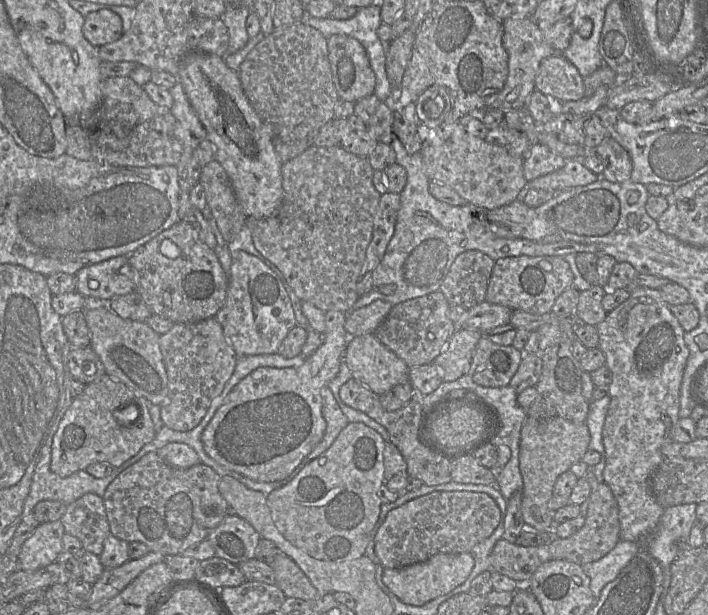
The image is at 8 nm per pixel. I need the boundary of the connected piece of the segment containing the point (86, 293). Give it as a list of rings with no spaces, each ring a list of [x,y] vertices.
[[[117,256],[89,265],[76,274],[76,291],[90,304],[108,304],[118,296],[135,291],[129,257]]]

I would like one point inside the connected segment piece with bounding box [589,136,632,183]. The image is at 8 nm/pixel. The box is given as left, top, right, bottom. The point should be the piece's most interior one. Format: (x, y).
(617, 163)

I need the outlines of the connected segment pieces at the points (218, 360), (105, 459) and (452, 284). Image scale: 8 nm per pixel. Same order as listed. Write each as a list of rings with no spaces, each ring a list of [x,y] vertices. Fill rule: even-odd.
[[[215,317],[195,323],[174,324],[167,333],[160,336],[160,349],[168,376],[168,394],[161,405],[162,421],[164,426],[173,430],[191,431],[202,421],[214,398],[221,394],[231,378],[238,360],[237,354]]]
[[[108,375],[86,385],[83,394],[74,398],[52,441],[51,470],[60,477],[67,477],[95,463],[121,466],[157,434],[149,414],[151,405],[147,399],[137,396],[124,383]],[[120,407],[123,407],[120,414],[126,411],[127,422],[133,425],[134,432],[129,431],[128,423],[123,423],[119,417]]]
[[[470,250],[459,254],[443,280],[440,291],[450,305],[467,310],[486,300],[486,291],[495,261]]]

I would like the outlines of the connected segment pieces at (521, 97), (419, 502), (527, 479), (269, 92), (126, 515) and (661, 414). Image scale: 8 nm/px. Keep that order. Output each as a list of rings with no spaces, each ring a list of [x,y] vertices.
[[[509,17],[502,21],[503,47],[508,55],[508,75],[504,87],[486,109],[526,111],[526,102],[535,90],[535,77],[543,59],[563,52],[570,44],[572,35],[571,18],[555,23],[535,23],[531,17]]]
[[[434,491],[414,498],[388,512],[375,537],[375,555],[384,569],[397,569],[424,562],[437,553],[470,553],[476,544],[492,535],[499,521],[499,507],[486,493]]]
[[[526,418],[521,428],[519,445],[519,466],[523,478],[521,511],[528,528],[539,532],[554,532],[553,515],[548,507],[557,478],[571,466],[581,461],[589,449],[590,432],[586,423],[573,423],[563,418],[536,420]]]
[[[304,21],[263,36],[241,63],[238,75],[251,106],[271,128],[272,143],[282,163],[313,146],[320,129],[334,118],[339,96],[332,80],[327,38]]]
[[[158,452],[145,454],[111,482],[102,497],[110,525],[110,535],[127,542],[144,543],[150,551],[166,556],[182,554],[187,548],[208,538],[230,513],[229,505],[219,491],[220,478],[215,470],[204,463],[182,469],[165,462]]]
[[[637,288],[629,290],[629,298],[620,304],[617,308],[607,313],[605,319],[596,325],[596,329],[599,335],[599,347],[606,358],[606,365],[612,373],[612,381],[608,386],[608,396],[610,397],[610,404],[608,407],[607,415],[605,418],[602,441],[605,449],[606,464],[603,471],[604,482],[610,487],[619,509],[619,522],[620,522],[620,539],[624,541],[642,543],[645,539],[656,529],[661,516],[663,515],[664,508],[662,508],[654,499],[651,494],[649,483],[650,478],[656,468],[660,465],[664,456],[661,453],[661,448],[664,444],[673,441],[673,433],[675,427],[680,419],[680,390],[682,385],[682,379],[684,370],[689,357],[689,348],[684,341],[685,330],[671,312],[669,304],[666,303],[657,289],[651,288]]]

